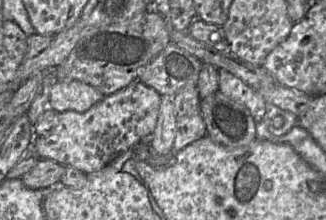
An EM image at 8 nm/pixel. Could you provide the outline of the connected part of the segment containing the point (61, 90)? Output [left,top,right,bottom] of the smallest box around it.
[49,80,103,113]

